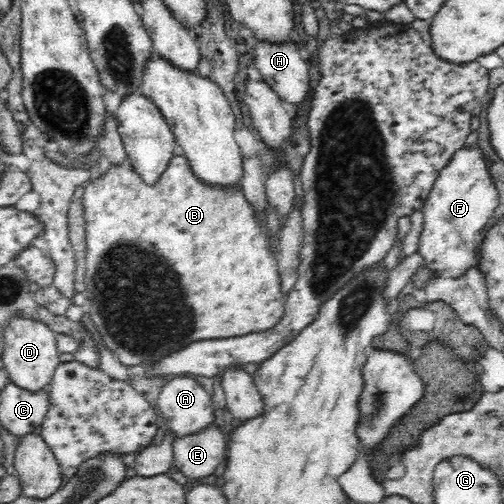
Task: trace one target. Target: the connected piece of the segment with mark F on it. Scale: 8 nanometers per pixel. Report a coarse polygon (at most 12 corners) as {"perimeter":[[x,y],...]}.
{"perimeter":[[484,147],[459,148],[422,208],[437,274],[478,262],[501,204]]}

